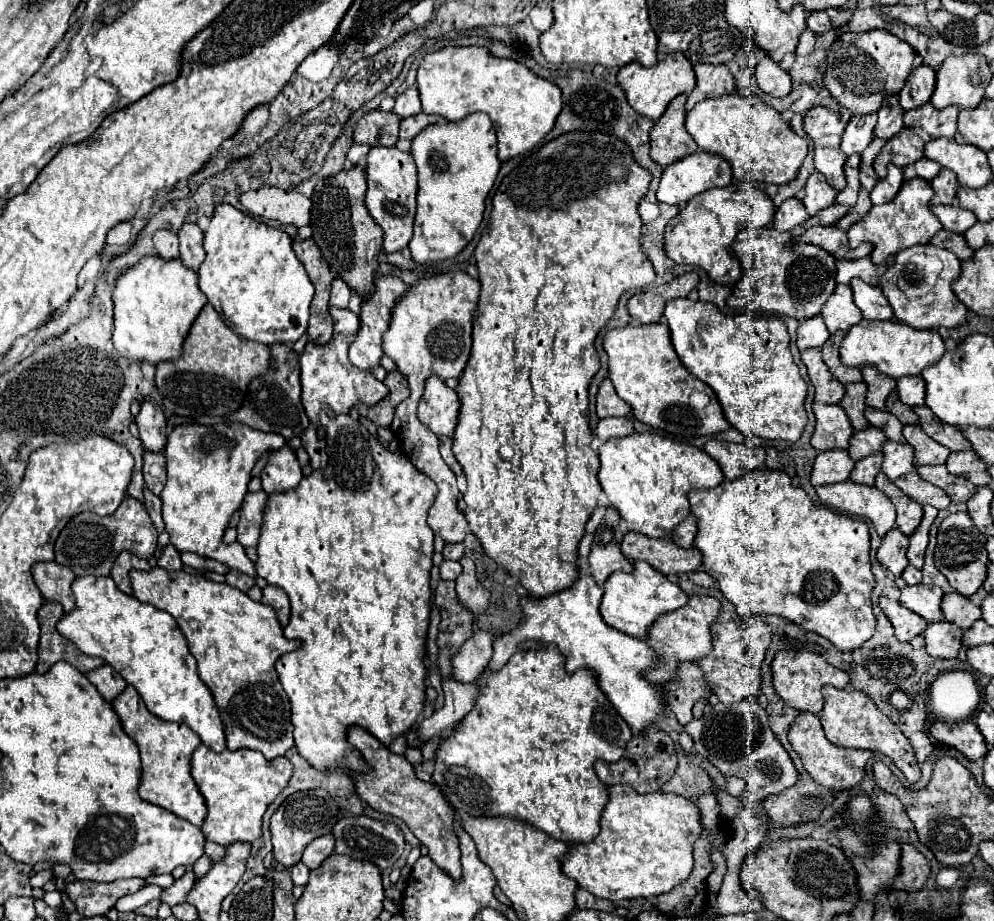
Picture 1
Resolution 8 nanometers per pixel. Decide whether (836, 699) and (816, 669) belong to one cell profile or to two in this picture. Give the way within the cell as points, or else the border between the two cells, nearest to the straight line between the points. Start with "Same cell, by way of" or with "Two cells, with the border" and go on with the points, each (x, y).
Two cells, with the border (818, 715), (824, 706), (822, 689), (826, 685), (831, 685), (838, 689), (849, 686)

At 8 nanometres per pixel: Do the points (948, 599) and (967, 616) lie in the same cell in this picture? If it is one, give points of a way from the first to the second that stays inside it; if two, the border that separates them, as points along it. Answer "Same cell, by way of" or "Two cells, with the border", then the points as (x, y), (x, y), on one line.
Same cell, by way of (956, 610)

